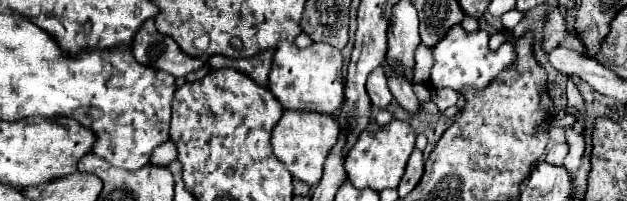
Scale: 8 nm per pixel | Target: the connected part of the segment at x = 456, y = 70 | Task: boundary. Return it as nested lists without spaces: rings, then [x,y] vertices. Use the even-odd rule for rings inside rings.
[[[454,26],[436,46],[434,46],[434,68],[432,68],[432,74],[430,74],[430,84],[432,88],[454,88],[454,90],[462,90],[466,84],[468,86],[474,86],[474,88],[486,88],[502,70],[510,68],[512,64],[516,64],[516,48],[514,48],[514,42],[504,42],[496,52],[488,48],[488,40],[490,36],[484,32],[484,30],[478,30],[478,32],[464,32],[460,26]]]

